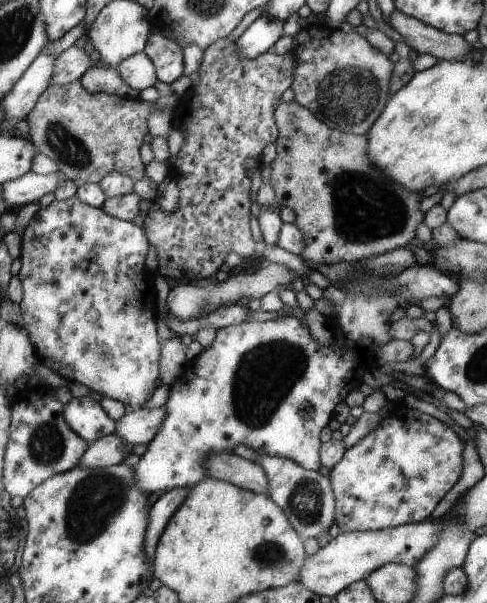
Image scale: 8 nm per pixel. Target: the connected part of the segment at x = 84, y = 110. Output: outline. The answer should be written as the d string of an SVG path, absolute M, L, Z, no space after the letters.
M74 80L64 85L48 86L33 105L26 121L30 127L30 141L37 145L38 152L56 161L58 171L80 187L90 182L98 182L109 173L118 172L128 176L134 183L140 181L145 172L145 165L140 158L140 146L149 134L149 115L151 110L164 110L173 113L180 96L174 92L170 96L160 96L156 101L147 102L140 98L129 98L109 93L90 93Z

